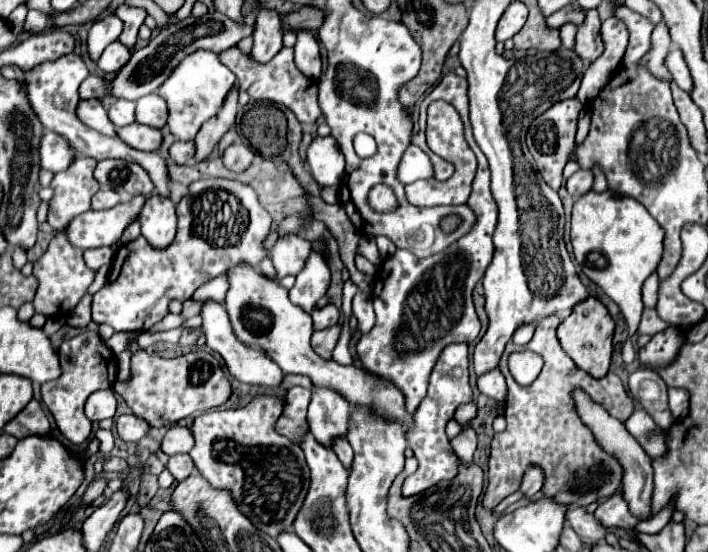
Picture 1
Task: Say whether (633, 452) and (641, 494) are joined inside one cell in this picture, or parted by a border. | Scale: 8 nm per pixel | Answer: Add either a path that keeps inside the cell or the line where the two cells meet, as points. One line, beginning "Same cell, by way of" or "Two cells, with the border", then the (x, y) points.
Same cell, by way of (648, 479), (645, 493)

